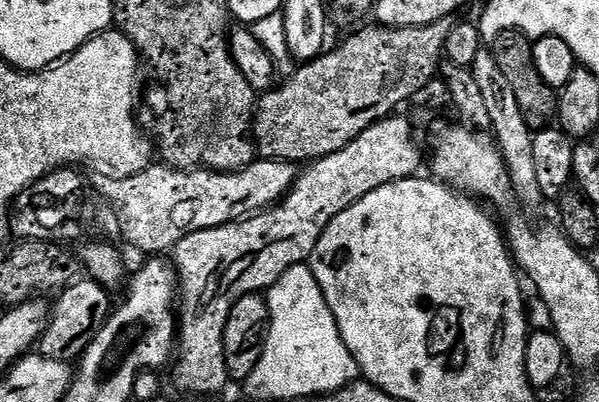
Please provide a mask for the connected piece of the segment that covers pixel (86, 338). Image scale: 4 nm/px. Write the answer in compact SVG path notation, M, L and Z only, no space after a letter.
M81 277L76 282L68 284L55 296L56 304L51 304L48 325L38 340L39 350L50 358L66 364L79 360L112 313L114 303L113 300L108 300L108 295L109 288L91 277Z

